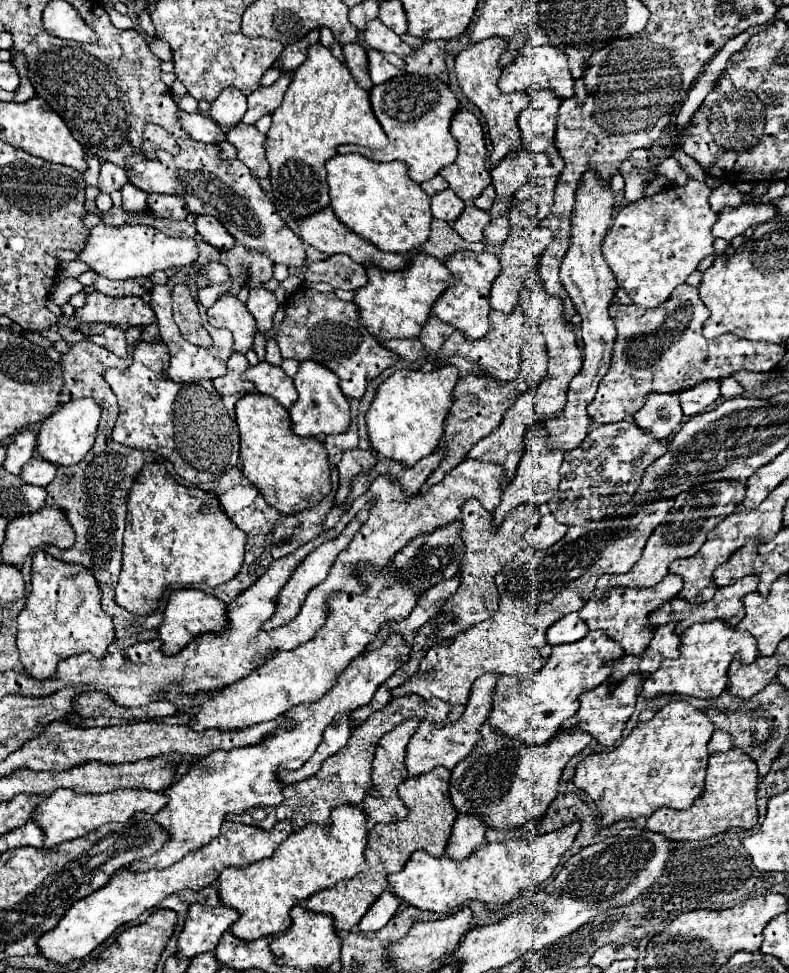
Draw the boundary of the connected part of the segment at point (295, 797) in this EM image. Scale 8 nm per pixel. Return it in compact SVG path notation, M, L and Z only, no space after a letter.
M403 695L403 697L395 697L391 699L381 711L375 711L373 715L367 717L367 721L363 721L349 737L349 743L345 747L341 747L335 755L327 757L321 765L321 769L305 781L299 783L289 783L283 787L283 803L279 807L258 807L253 813L252 809L245 811L245 815L225 815L225 819L229 821L237 821L237 823L259 823L258 827L269 831L271 830L277 819L279 821L289 821L291 827L295 827L293 831L299 831L301 827L305 827L305 823L317 823L321 827L329 827L331 821L331 811L335 807L341 805L359 805L369 787L369 773L371 773L371 763L373 763L373 755L375 755L375 747L377 741L393 731L397 725L409 721L415 717L415 713L421 709L421 705L425 705L425 699L419 695Z

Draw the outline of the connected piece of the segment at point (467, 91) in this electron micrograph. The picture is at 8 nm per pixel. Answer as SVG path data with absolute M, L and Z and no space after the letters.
M489 37L489 39L483 39L479 43L467 45L455 57L455 73L457 73L457 81L463 89L463 95L481 109L481 113L487 121L487 127L489 127L489 137L491 137L491 145L493 145L493 151L491 151L491 157L489 157L491 167L499 165L499 161L509 151L513 151L515 147L521 145L521 131L517 127L517 113L523 107L527 107L527 103L529 103L527 93L523 93L523 91L519 91L519 93L501 93L499 87L497 87L497 79L501 75L499 57L505 49L507 49L505 39Z

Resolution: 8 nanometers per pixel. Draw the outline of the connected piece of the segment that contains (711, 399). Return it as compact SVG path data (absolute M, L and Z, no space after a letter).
M699 383L699 387L693 387L691 391L681 391L681 409L687 417L703 413L709 405L713 405L719 397L719 383Z

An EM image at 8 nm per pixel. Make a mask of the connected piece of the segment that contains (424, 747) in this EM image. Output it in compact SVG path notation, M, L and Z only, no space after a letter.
M481 675L473 687L471 687L471 695L469 695L469 703L465 707L465 713L455 721L449 723L447 727L437 729L435 723L421 723L417 733L411 737L409 747L407 747L407 757L405 757L405 765L407 765L407 773L411 777L429 773L435 767L445 767L445 769L453 769L459 761L463 761L473 747L479 741L479 729L485 723L487 715L491 713L491 687L495 687L499 675Z

